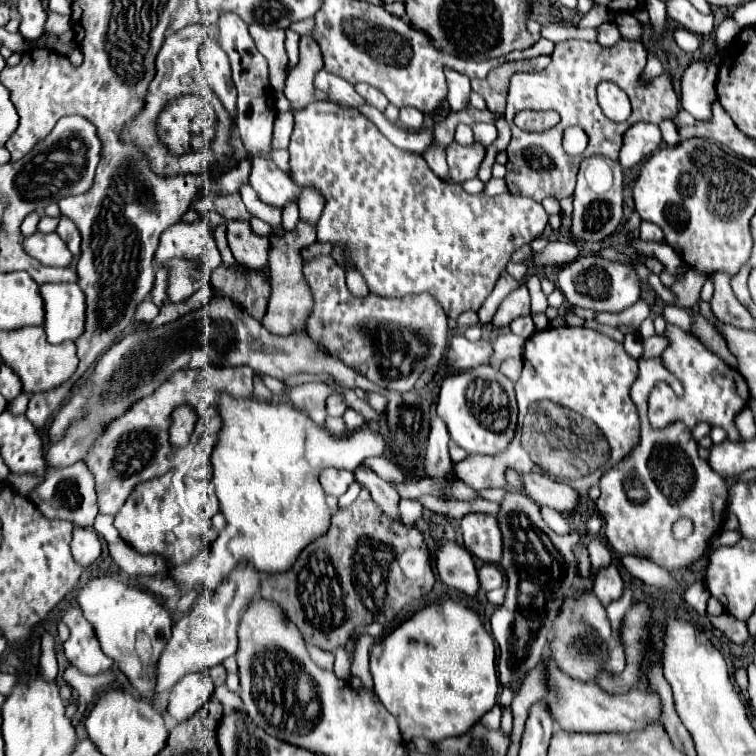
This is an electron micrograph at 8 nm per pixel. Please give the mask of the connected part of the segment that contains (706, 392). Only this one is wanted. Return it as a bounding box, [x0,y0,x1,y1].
[648,325,749,435]

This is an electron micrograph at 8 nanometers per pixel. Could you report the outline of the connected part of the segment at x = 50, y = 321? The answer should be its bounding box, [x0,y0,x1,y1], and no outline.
[39,283,85,343]

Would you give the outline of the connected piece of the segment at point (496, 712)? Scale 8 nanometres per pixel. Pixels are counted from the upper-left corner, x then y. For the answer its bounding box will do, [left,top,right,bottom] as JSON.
[482,704,501,730]

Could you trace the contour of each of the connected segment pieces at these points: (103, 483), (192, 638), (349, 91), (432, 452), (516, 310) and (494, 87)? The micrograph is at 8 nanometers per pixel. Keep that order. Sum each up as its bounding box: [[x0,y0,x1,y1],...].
[[85,365,216,515],[155,565,261,695],[315,69,365,107],[423,409,453,483],[491,283,531,327],[471,55,551,113]]

